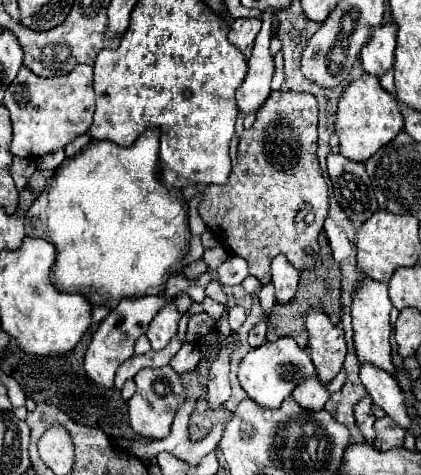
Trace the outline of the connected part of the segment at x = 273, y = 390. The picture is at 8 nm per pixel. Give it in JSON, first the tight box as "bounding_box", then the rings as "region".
{"bounding_box":[238,337,316,409],"region":[[[282,337],[276,343],[264,343],[256,349],[252,349],[240,363],[238,379],[242,389],[248,393],[250,399],[254,399],[258,405],[268,409],[278,409],[278,405],[292,395],[296,385],[300,385],[304,379],[316,375],[316,367],[310,359],[310,353],[294,341],[294,337]]]}

